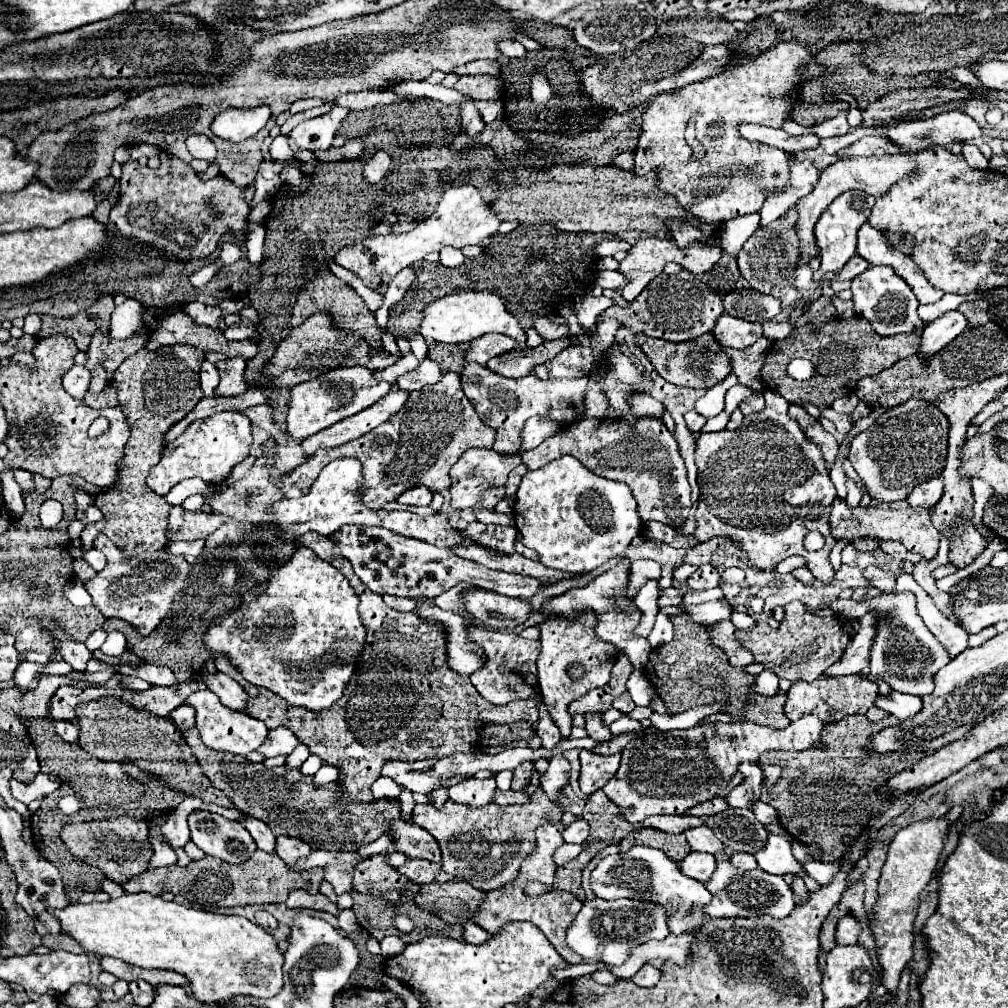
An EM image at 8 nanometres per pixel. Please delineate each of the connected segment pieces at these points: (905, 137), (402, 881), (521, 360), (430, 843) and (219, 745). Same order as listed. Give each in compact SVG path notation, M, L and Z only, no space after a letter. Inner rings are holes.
M942 112L936 118L914 120L914 122L894 122L888 126L888 138L906 148L908 154L916 154L932 144L948 146L954 140L974 140L982 136L982 128L964 112Z
M388 852L364 858L354 868L354 890L360 894L384 898L396 906L412 902L420 892L420 886L416 882L408 882L408 878L404 878L404 874L400 874L386 860Z
M562 338L560 342L544 342L542 350L534 348L532 352L522 352L522 350L512 350L506 352L502 356L492 358L486 368L490 368L492 372L506 376L506 378L524 378L528 376L536 364L550 360L552 356L556 356L560 350L568 348L568 338Z
M396 820L390 824L390 832L396 840L396 850L404 852L410 858L424 858L430 862L440 862L440 846L432 834L428 834L424 828L416 826L414 822Z
M200 690L200 692L194 692L186 704L194 706L196 708L196 728L200 730L200 736L202 736L202 742L208 746L208 748L214 748L214 750L222 750L222 752L232 752L232 754L240 754L240 756L248 756L250 752L258 750L262 744L264 744L264 738L268 734L268 728L264 726L264 722L244 714L244 712L236 712L236 710L230 710L226 708L218 696L210 690Z

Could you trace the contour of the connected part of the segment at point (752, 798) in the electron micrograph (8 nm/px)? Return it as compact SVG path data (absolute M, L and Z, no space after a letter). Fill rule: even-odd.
M742 764L740 774L744 776L742 784L738 784L730 794L728 794L728 804L732 808L750 808L754 802L760 800L762 794L762 768L756 764Z

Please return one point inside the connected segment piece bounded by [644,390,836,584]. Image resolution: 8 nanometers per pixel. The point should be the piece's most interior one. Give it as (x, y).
(766, 486)

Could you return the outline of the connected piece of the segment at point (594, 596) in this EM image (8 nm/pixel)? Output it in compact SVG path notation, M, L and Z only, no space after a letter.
M620 556L614 568L610 568L602 576L594 578L590 584L586 584L582 588L570 588L568 592L564 592L560 596L548 598L544 608L542 608L542 614L544 614L546 620L554 618L554 616L562 616L562 618L568 618L568 620L580 620L580 616L586 610L592 610L596 614L594 634L604 642L612 642L620 652L624 652L630 658L634 670L644 670L644 666L648 664L648 654L650 654L652 646L650 646L648 638L636 634L642 612L626 596L628 574L630 574L630 558Z

